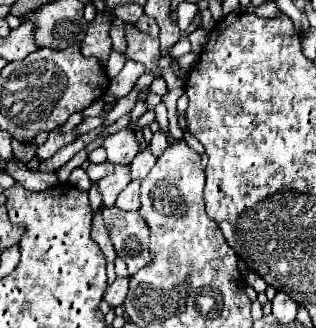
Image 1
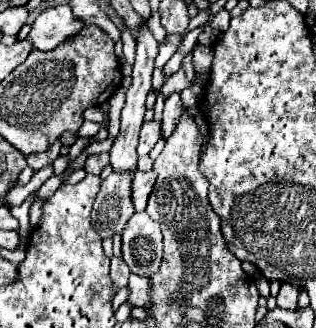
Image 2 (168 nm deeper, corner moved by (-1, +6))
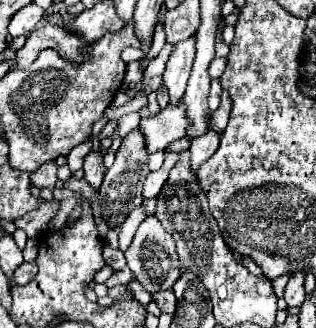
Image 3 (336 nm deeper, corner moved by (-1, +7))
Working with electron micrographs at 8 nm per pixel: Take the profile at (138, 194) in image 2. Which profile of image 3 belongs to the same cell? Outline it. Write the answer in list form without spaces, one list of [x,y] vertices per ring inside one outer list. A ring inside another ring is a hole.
[[[170,153],[170,157],[164,159],[164,165],[160,167],[160,171],[152,171],[152,173],[146,177],[146,181],[144,181],[144,191],[142,191],[144,199],[152,199],[152,197],[156,197],[156,195],[160,193],[166,177],[168,177],[168,173],[170,173],[170,167],[174,167],[174,161],[176,161],[176,153]]]

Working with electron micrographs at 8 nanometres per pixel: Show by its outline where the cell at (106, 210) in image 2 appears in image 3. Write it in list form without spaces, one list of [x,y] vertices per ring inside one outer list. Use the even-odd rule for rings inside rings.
[[[134,129],[122,139],[122,145],[120,145],[120,149],[116,153],[116,161],[106,171],[104,181],[102,181],[100,189],[98,189],[100,199],[102,199],[100,201],[102,221],[108,225],[108,229],[120,229],[120,225],[124,223],[128,213],[134,211],[136,205],[142,203],[142,181],[146,179],[146,173],[150,173],[146,161],[148,161],[148,153],[144,149],[142,133],[140,133],[140,129]]]

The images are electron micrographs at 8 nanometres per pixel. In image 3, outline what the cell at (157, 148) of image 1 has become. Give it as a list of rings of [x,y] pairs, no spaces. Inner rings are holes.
[[[190,37],[186,43],[176,43],[164,71],[164,85],[168,87],[170,105],[178,105],[182,99],[182,93],[186,89],[186,81],[190,77],[190,67],[194,61],[194,37]]]

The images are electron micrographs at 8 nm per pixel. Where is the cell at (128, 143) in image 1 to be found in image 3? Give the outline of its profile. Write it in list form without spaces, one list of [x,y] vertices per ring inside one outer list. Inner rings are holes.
[[[182,105],[166,107],[158,115],[140,119],[139,128],[148,154],[162,151],[168,143],[184,137],[186,113],[182,113]]]

